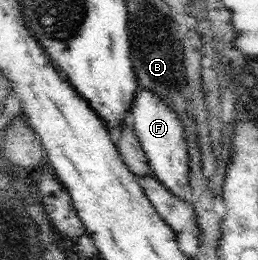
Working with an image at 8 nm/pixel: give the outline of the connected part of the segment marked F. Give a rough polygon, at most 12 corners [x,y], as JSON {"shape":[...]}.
{"shape":[[140,85],[126,122],[153,175],[185,200],[190,158],[179,115]]}

